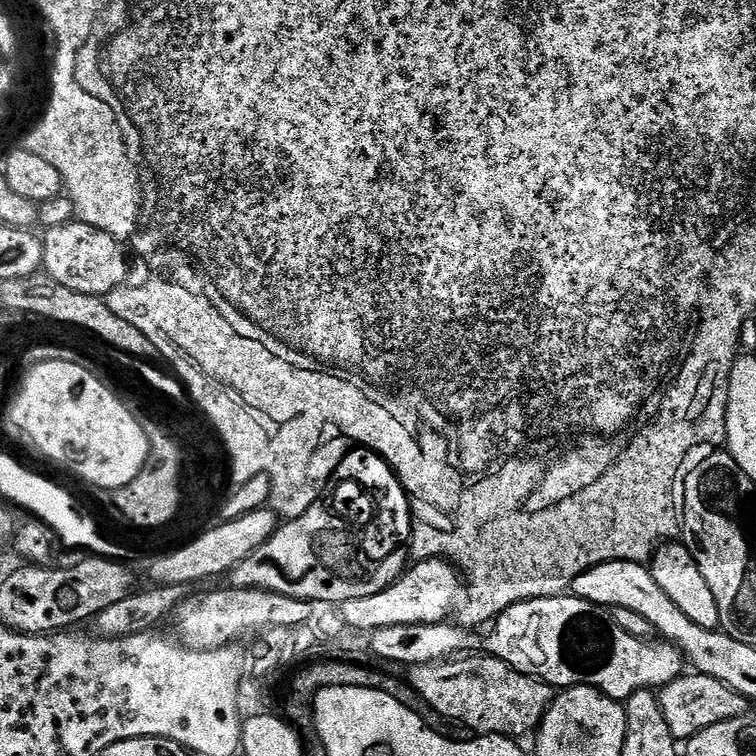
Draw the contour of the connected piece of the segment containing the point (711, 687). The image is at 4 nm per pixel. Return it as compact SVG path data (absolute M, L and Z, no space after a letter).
M680 675L678 679L664 685L658 692L662 718L665 719L666 726L670 728L670 734L677 741L686 742L691 736L696 736L718 722L749 715L750 701L747 696L738 694L730 686L709 676L688 675Z

